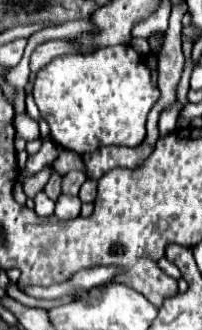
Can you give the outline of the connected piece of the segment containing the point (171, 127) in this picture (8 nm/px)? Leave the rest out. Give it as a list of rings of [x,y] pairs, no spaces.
[[[175,103],[171,109],[163,111],[163,115],[159,119],[159,133],[161,133],[161,137],[171,133],[171,131],[175,131],[175,127],[177,127],[177,115],[179,115],[179,103]]]

